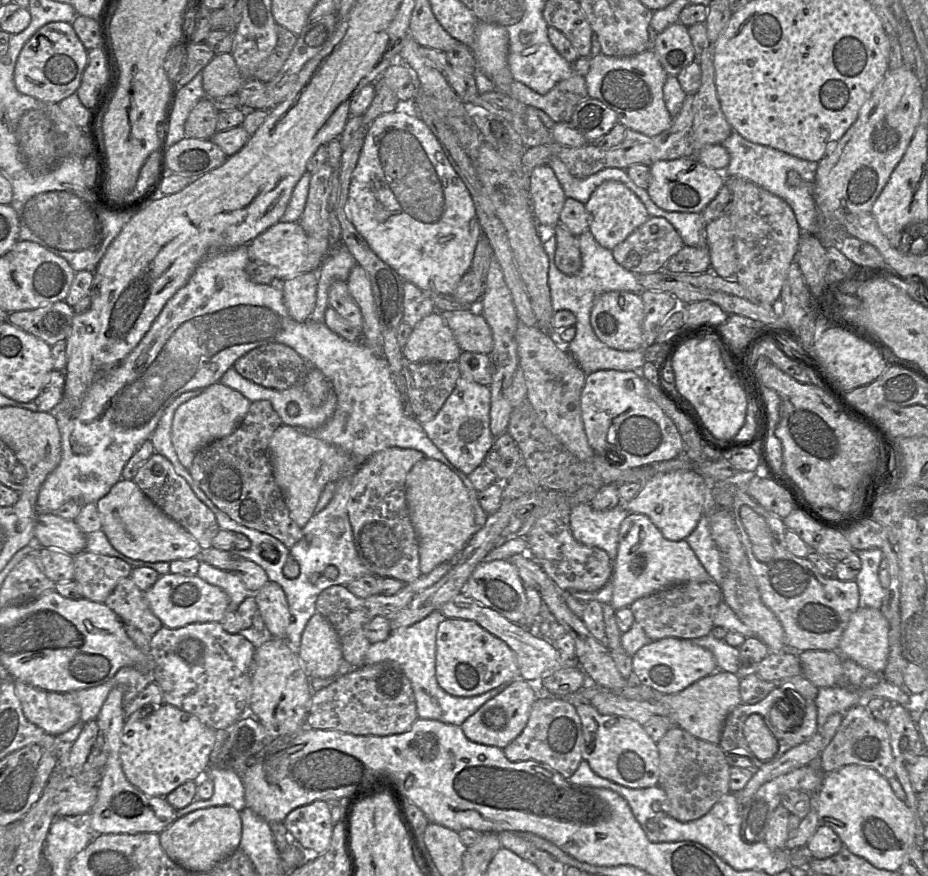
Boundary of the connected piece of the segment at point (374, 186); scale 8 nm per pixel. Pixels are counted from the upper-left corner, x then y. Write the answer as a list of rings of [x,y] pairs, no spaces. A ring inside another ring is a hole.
[[[394,110],[384,113],[369,126],[359,159],[351,176],[347,211],[354,227],[366,240],[373,252],[395,270],[404,281],[413,283],[422,291],[432,290],[437,293],[452,295],[463,275],[470,270],[477,242],[483,235],[471,194],[453,168],[441,143],[421,119],[404,111]]]

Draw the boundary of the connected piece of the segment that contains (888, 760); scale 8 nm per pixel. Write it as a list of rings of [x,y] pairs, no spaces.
[[[862,704],[853,706],[842,716],[837,732],[820,754],[820,769],[824,774],[849,764],[870,767],[886,779],[895,778],[887,726],[885,722],[875,719]]]

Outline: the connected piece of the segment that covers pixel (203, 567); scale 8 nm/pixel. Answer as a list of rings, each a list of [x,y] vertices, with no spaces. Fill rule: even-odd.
[[[200,561],[196,575],[209,584],[224,590],[230,598],[230,609],[236,610],[239,604],[251,594],[241,579],[231,571],[216,568],[206,562]]]

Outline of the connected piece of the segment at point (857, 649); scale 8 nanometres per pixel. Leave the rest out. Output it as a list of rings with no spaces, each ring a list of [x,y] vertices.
[[[858,608],[850,616],[837,651],[843,658],[882,673],[889,653],[889,623],[880,609]]]

